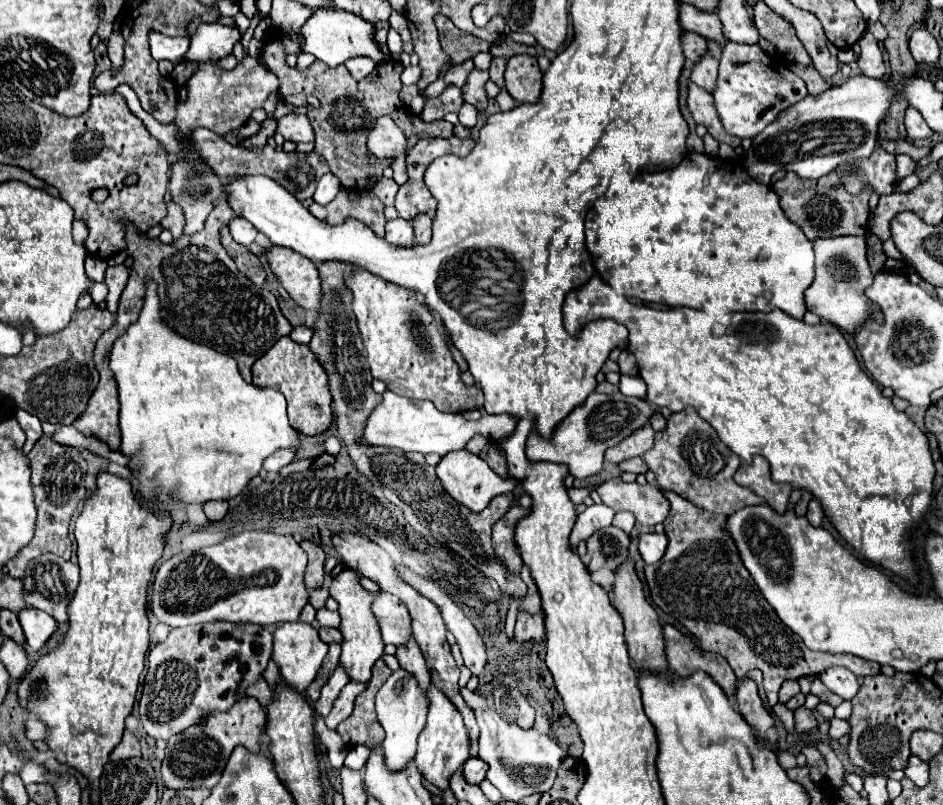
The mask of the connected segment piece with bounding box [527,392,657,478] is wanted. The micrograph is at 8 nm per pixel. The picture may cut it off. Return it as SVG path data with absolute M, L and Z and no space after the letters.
M591 392L591 396L587 396L587 400L581 406L577 406L559 424L559 428L555 428L555 434L551 436L551 440L541 440L539 436L531 434L527 440L527 456L529 460L545 460L545 462L557 462L557 464L563 462L569 466L569 472L575 478L595 476L603 470L605 450L613 448L615 444L631 436L631 432L649 424L653 414L657 414L657 408L649 404L647 398L625 396L621 392L617 394Z

